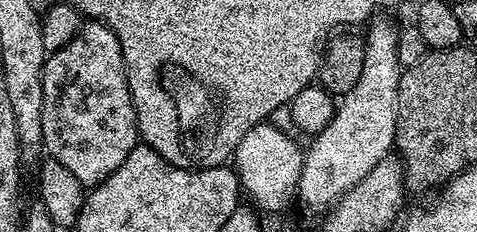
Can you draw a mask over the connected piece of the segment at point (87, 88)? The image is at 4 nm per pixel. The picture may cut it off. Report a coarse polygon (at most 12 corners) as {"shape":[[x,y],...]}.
{"shape":[[116,34],[49,53],[45,155],[83,186],[140,142]]}

